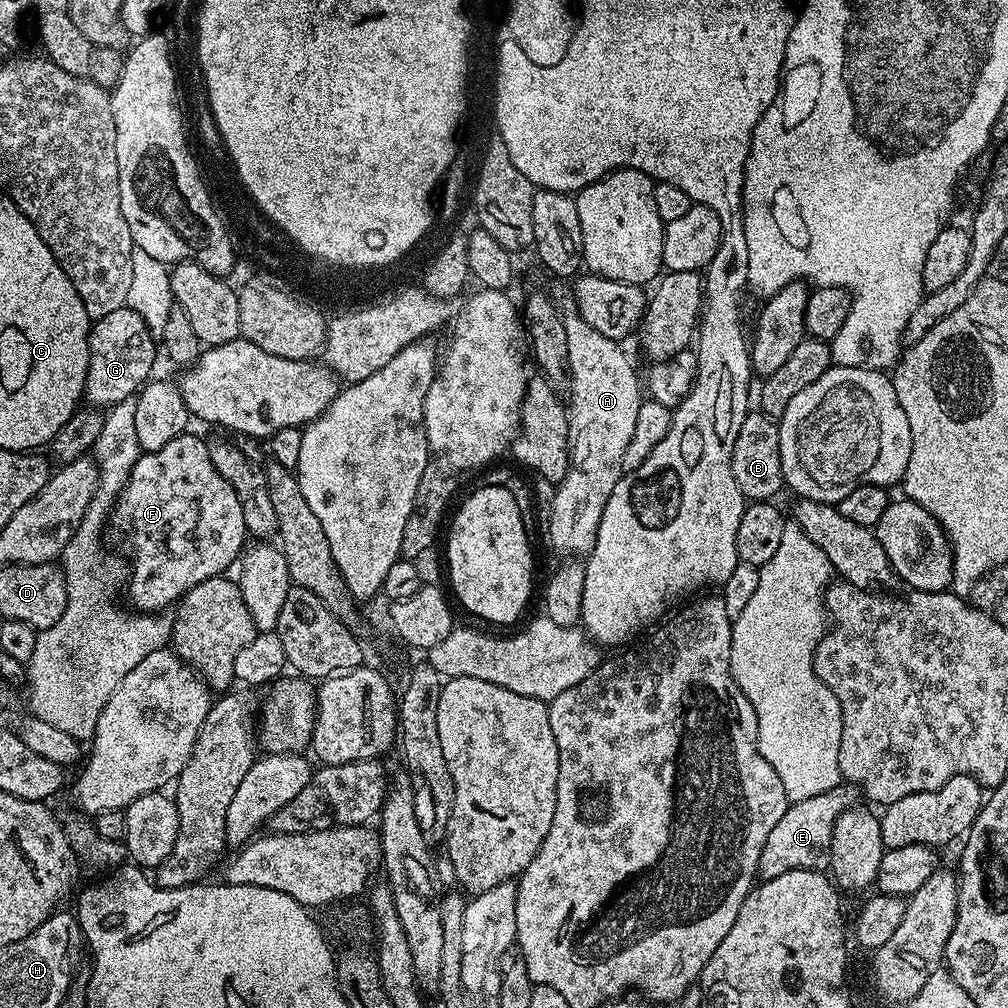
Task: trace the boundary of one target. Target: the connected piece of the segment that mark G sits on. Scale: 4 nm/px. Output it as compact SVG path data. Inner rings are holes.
M125 306L106 314L106 318L95 321L88 330L88 380L84 383L87 403L107 410L118 402L133 399L153 375L152 367L156 364L156 352L158 356L157 337L148 328L142 316L133 309Z

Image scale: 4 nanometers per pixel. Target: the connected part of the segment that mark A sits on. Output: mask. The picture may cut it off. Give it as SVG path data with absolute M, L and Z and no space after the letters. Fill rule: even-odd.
M573 299L562 300L560 309L566 331L568 390L572 392L568 398L568 469L566 478L553 491L556 493L552 496L552 513L546 516L546 536L548 532L549 542L565 552L565 557L584 558L596 541L606 502L610 502L614 486L625 473L622 457L644 400L641 381L639 384L624 346L587 325Z

